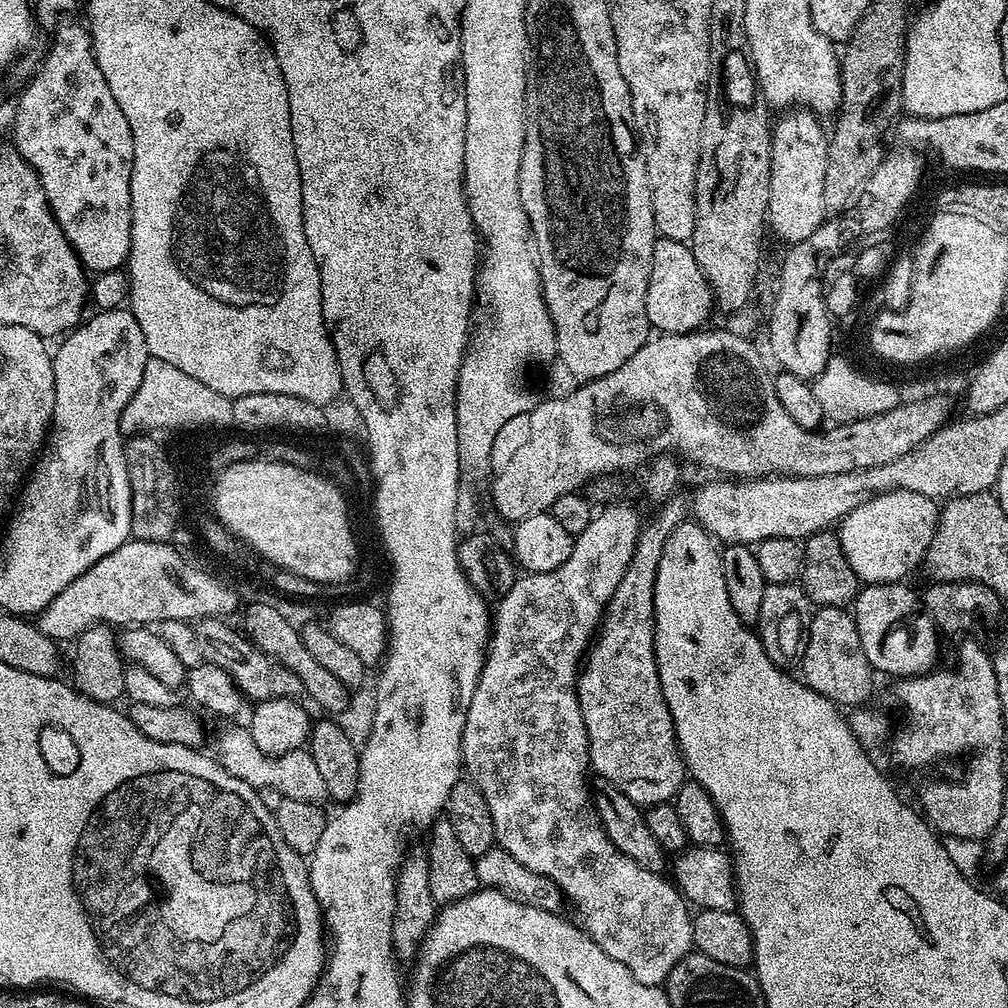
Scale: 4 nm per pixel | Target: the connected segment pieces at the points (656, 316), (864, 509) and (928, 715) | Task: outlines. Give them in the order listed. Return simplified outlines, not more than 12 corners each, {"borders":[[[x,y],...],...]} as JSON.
{"borders":[[[657,239],[646,318],[694,332],[714,312],[706,274],[683,240]],[[896,488],[864,500],[837,537],[864,584],[921,565],[940,506]],[[989,649],[895,681],[904,768],[972,752],[920,792],[937,833],[983,841],[1002,814],[1004,732]]]}

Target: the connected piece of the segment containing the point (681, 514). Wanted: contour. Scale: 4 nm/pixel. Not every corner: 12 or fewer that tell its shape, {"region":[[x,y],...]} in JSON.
{"region":[[675,494],[633,557],[576,677],[591,771],[641,806],[686,783],[654,654]]}

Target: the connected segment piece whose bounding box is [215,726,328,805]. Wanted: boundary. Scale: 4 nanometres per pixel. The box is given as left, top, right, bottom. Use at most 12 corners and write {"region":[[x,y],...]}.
{"region":[[247,727],[217,738],[218,763],[285,800],[328,800],[307,747],[267,756]]}

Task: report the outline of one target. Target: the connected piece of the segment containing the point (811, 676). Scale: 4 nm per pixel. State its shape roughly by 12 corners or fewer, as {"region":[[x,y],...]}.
{"region":[[817,607],[802,680],[838,706],[860,706],[874,669],[851,611]]}

